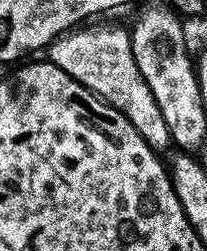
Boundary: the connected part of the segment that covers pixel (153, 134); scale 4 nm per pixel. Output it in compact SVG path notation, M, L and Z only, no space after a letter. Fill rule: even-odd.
M103 21L79 25L60 35L47 44L46 58L57 65L57 69L69 73L69 77L104 99L110 107L120 111L153 150L163 153L166 147L172 146L169 125L165 125L165 117L161 117L161 109L149 90L145 77L141 77L141 69L137 69L137 60L133 57L131 48L131 32L126 26L99 22ZM91 25L92 27L87 27Z

